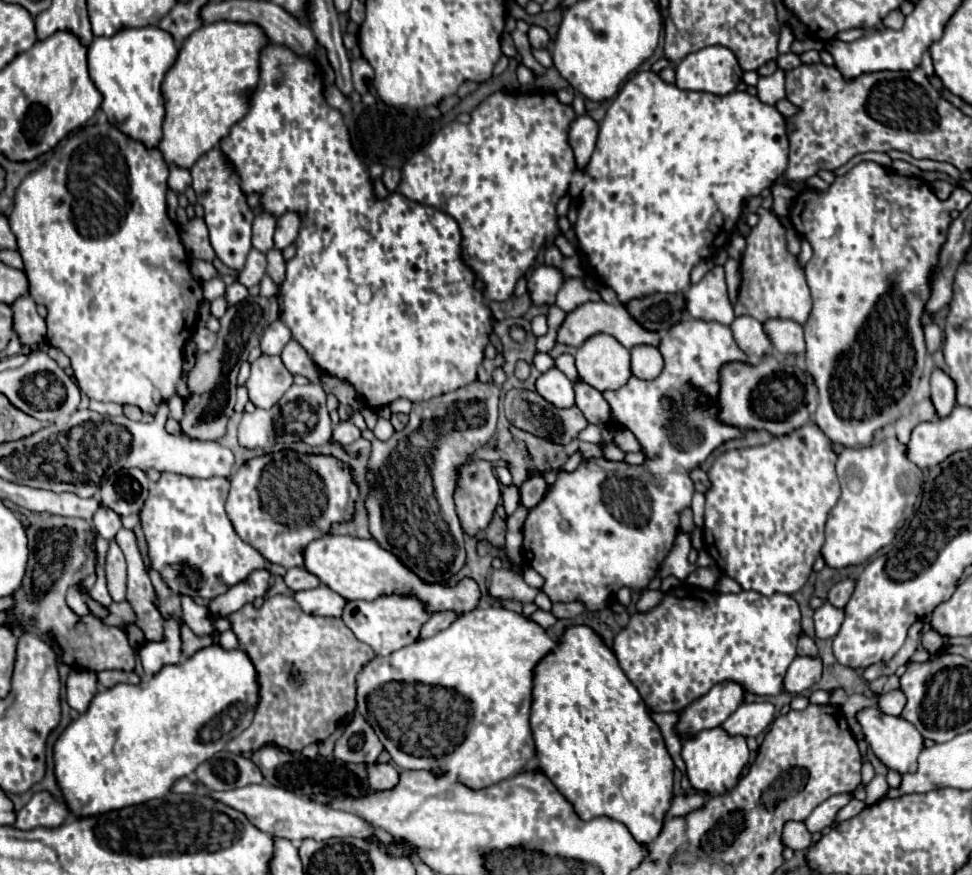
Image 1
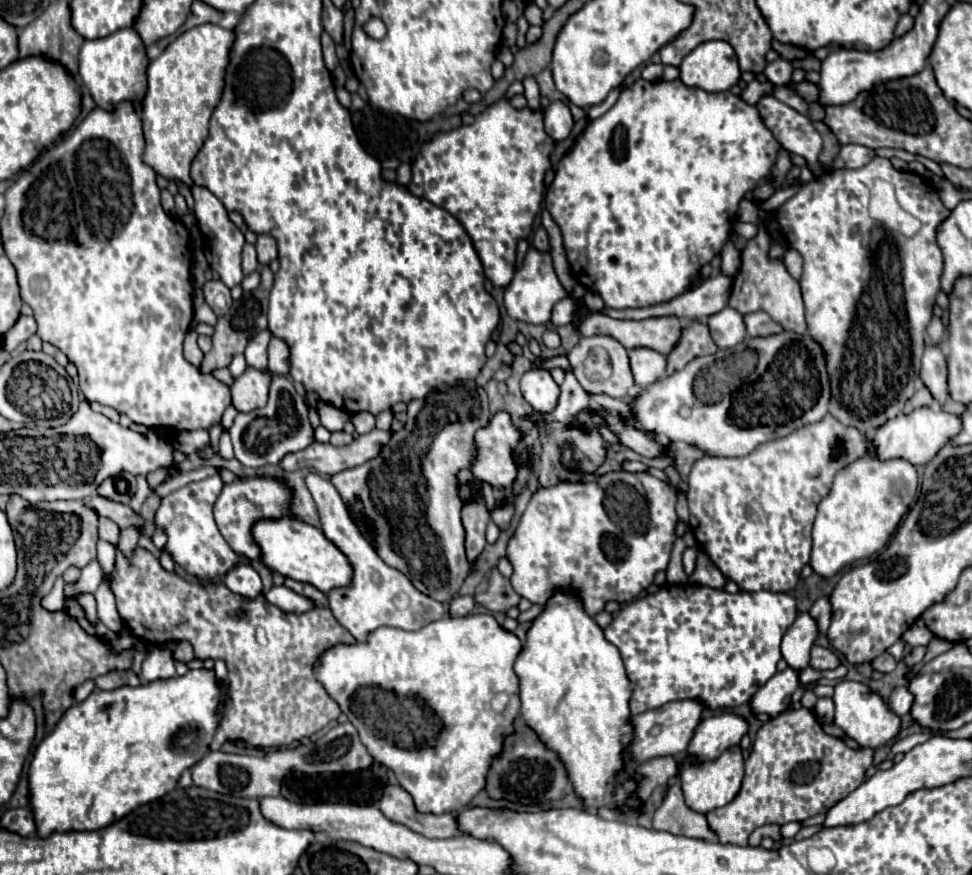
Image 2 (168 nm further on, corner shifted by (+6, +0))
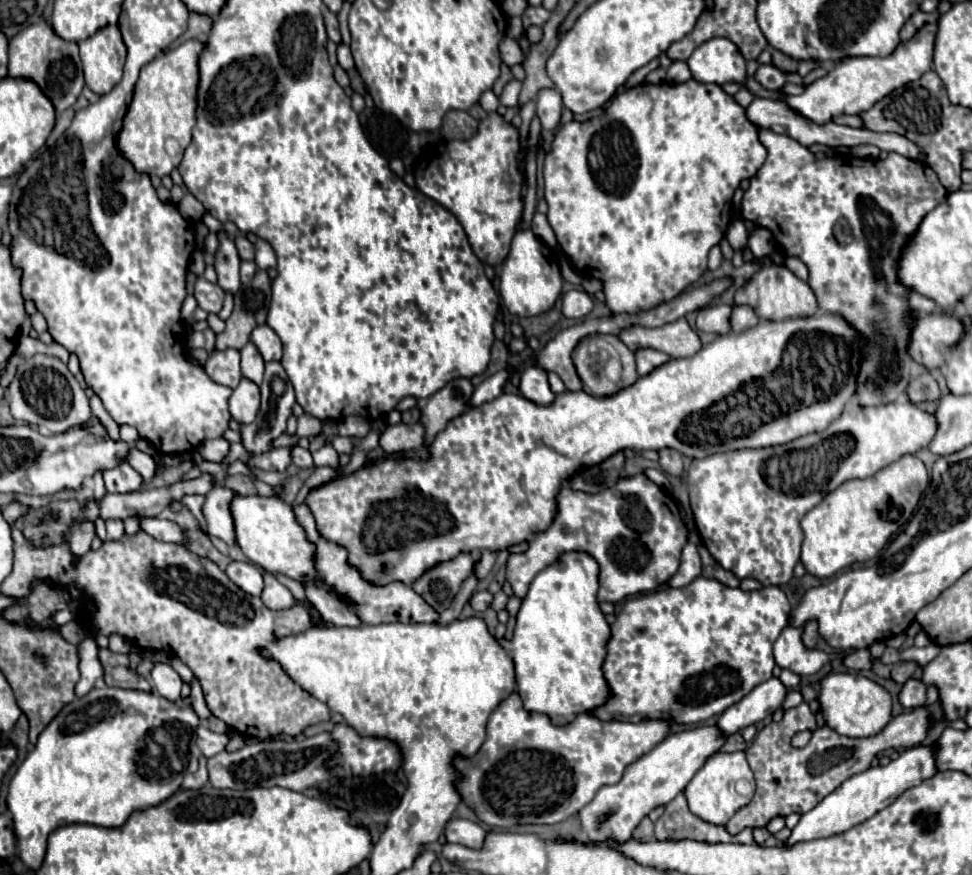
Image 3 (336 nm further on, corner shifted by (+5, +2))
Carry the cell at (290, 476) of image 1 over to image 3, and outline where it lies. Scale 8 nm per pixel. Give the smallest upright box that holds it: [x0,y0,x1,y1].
[203,485,237,545]

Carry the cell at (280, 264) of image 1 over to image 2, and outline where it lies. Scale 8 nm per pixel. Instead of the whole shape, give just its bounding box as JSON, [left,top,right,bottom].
[200,267,274,373]

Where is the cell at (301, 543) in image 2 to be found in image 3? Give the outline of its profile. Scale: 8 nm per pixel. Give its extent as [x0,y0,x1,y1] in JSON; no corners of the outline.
[231,495,319,581]

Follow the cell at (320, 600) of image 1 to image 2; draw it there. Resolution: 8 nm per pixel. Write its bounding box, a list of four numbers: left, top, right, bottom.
[266,585,314,613]

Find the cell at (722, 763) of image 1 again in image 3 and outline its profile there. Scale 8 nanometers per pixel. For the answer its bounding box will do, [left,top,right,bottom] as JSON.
[685,751,755,825]

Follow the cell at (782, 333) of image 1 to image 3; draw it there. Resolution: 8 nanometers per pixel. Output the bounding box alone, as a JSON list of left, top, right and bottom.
[731,305,759,333]

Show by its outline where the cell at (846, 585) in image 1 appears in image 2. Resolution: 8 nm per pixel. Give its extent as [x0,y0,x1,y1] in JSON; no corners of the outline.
[810,597,830,633]

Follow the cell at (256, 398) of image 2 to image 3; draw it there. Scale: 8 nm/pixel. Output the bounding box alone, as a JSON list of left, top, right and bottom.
[229,377,259,423]

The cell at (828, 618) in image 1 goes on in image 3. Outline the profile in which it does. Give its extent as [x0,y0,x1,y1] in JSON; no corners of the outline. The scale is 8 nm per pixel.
[773,627,837,675]

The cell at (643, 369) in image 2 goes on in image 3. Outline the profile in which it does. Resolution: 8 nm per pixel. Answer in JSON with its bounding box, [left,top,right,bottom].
[635,349,671,377]

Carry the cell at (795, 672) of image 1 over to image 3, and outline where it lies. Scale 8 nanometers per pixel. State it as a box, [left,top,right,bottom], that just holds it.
[717,677,787,737]

